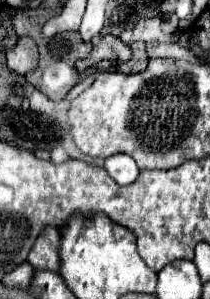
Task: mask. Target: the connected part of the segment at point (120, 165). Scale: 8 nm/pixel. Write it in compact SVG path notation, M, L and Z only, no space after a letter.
M125 153L107 157L103 167L119 185L131 185L137 179L137 175L139 175L139 169L137 169L135 161L129 155L125 155Z

